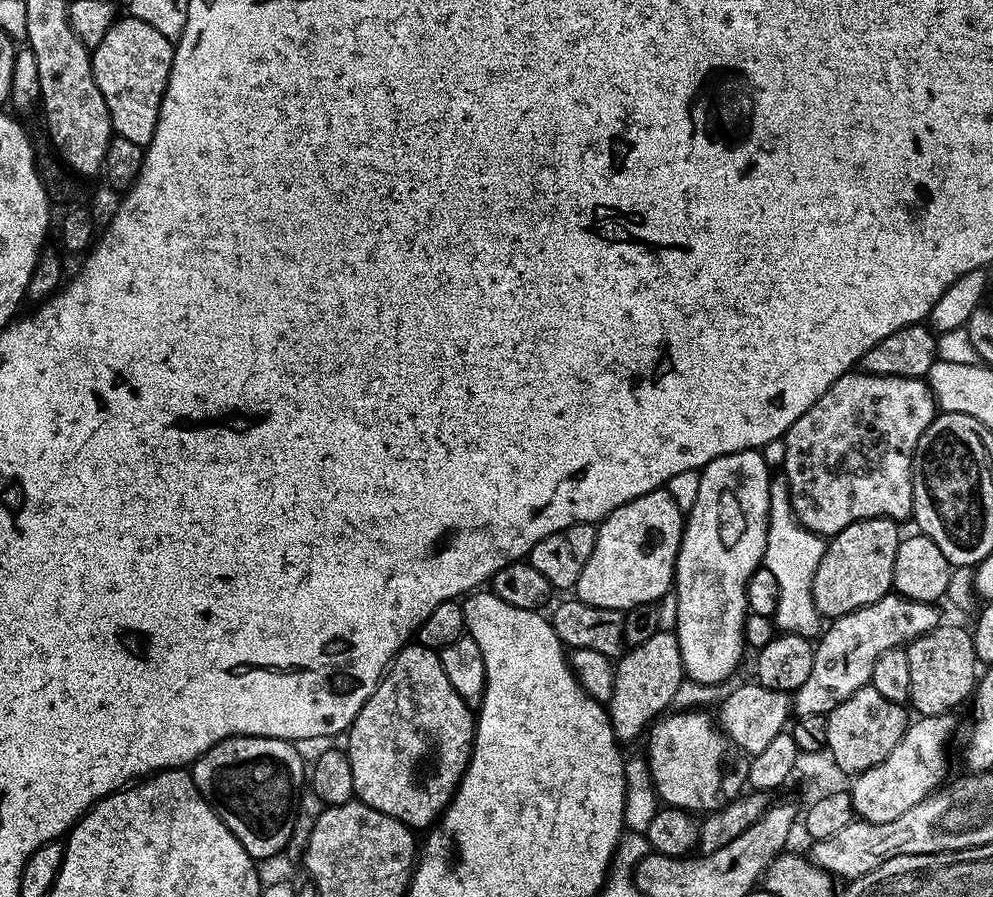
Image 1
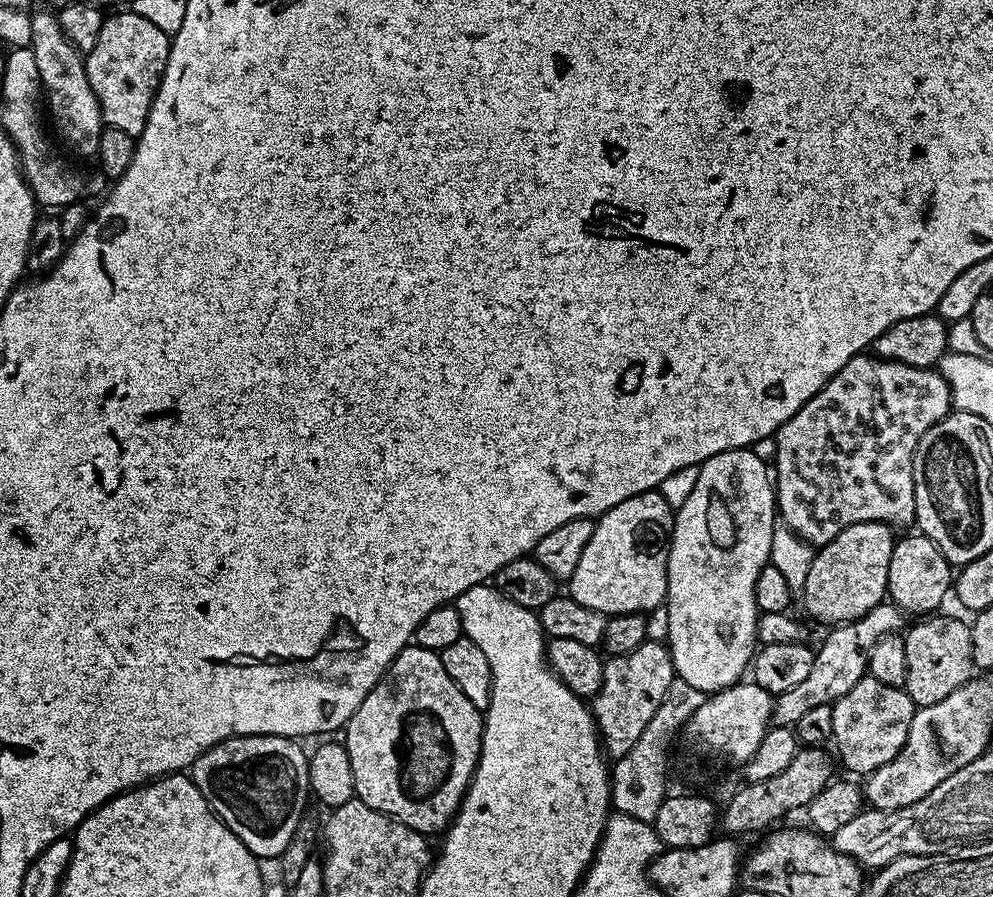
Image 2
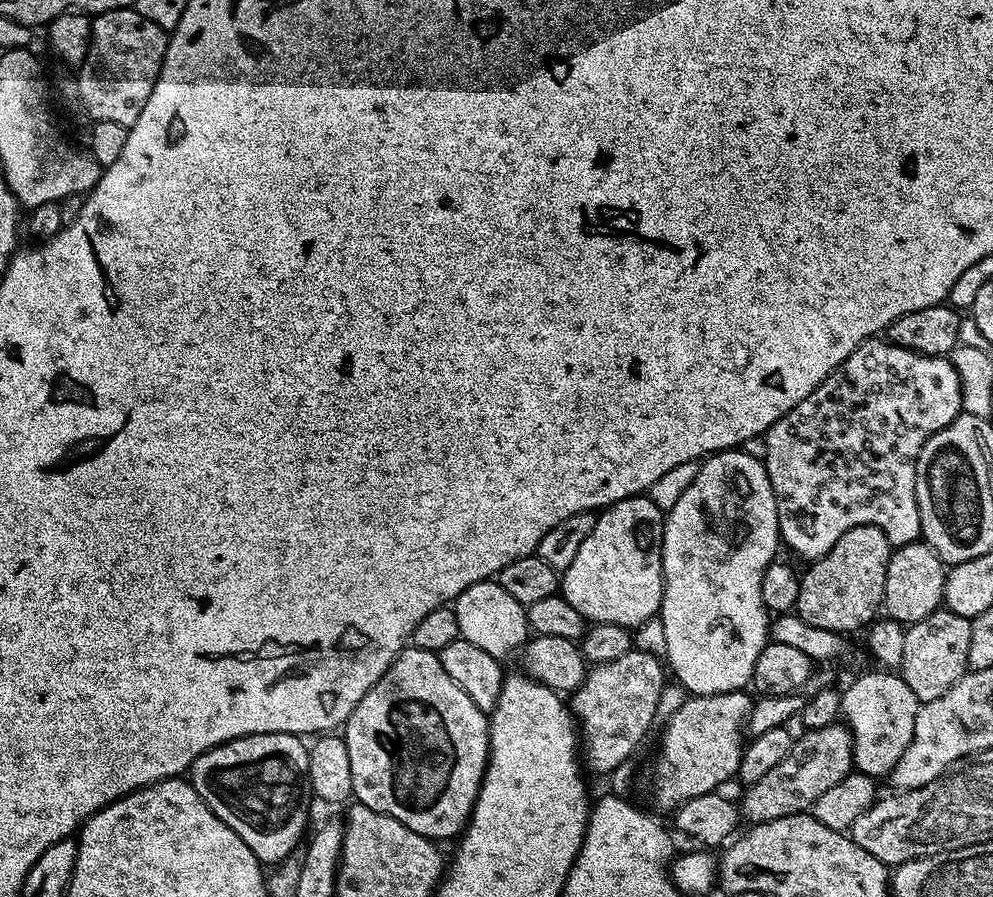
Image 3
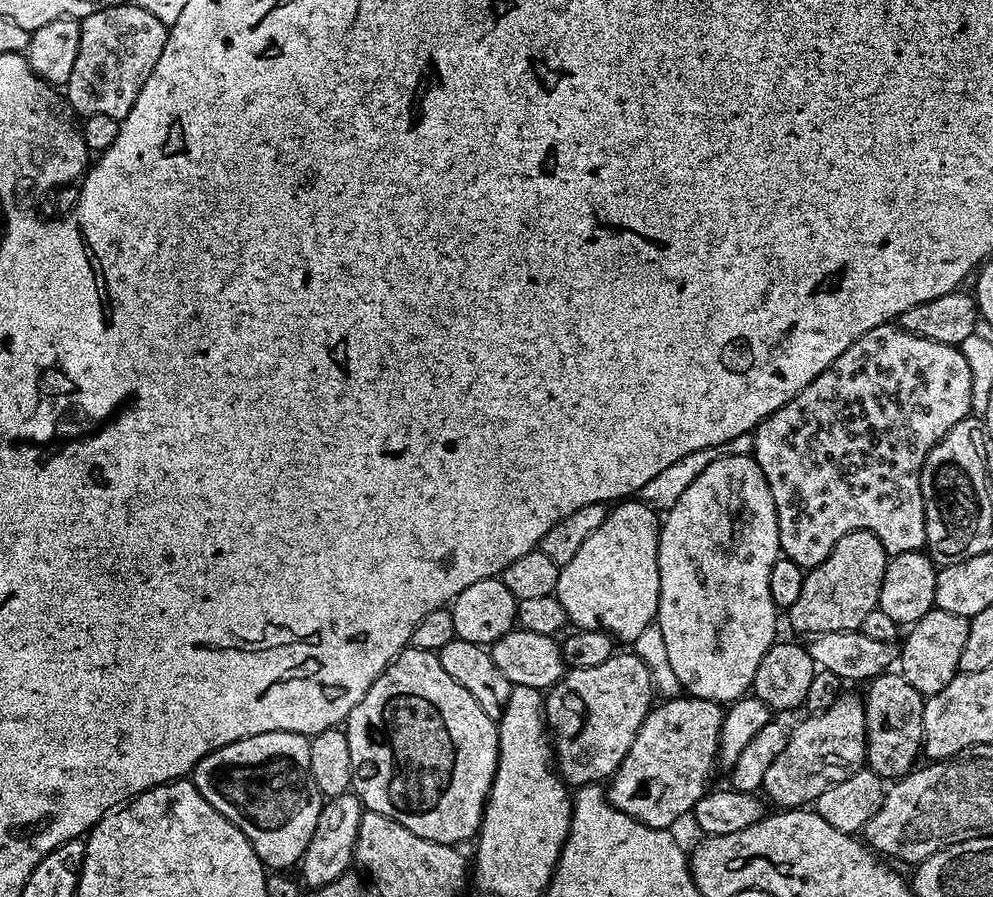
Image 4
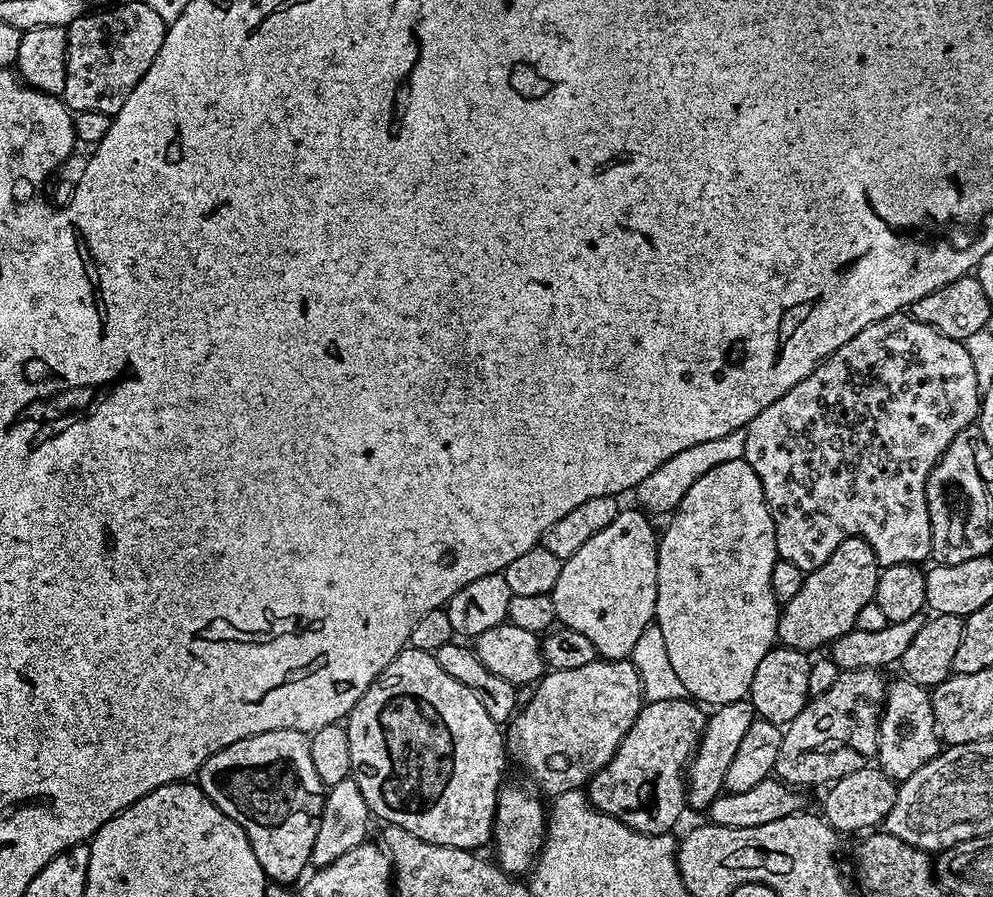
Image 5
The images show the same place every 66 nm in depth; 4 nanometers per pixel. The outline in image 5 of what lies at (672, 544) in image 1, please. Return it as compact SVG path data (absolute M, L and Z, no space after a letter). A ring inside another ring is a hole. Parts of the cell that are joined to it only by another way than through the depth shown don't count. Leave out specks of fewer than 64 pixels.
M625 507L606 526L606 530L598 530L586 546L578 549L570 559L564 561L562 574L558 574L558 582L554 582L551 598L554 602L556 619L563 627L578 630L585 638L594 642L597 657L605 660L629 659L634 650L634 642L642 638L642 630L653 623L656 615L656 595L658 594L658 532L652 529L647 515L639 507Z

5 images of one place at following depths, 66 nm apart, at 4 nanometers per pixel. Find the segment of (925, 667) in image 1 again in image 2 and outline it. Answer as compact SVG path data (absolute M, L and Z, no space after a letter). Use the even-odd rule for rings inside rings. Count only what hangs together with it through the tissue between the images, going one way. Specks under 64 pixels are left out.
M925 615L915 621L916 625L912 629L909 627L903 633L906 646L906 678L902 687L917 708L934 706L934 702L942 702L942 698L954 694L958 686L973 679L976 668L971 623L967 619L959 620L956 616L940 615Z

